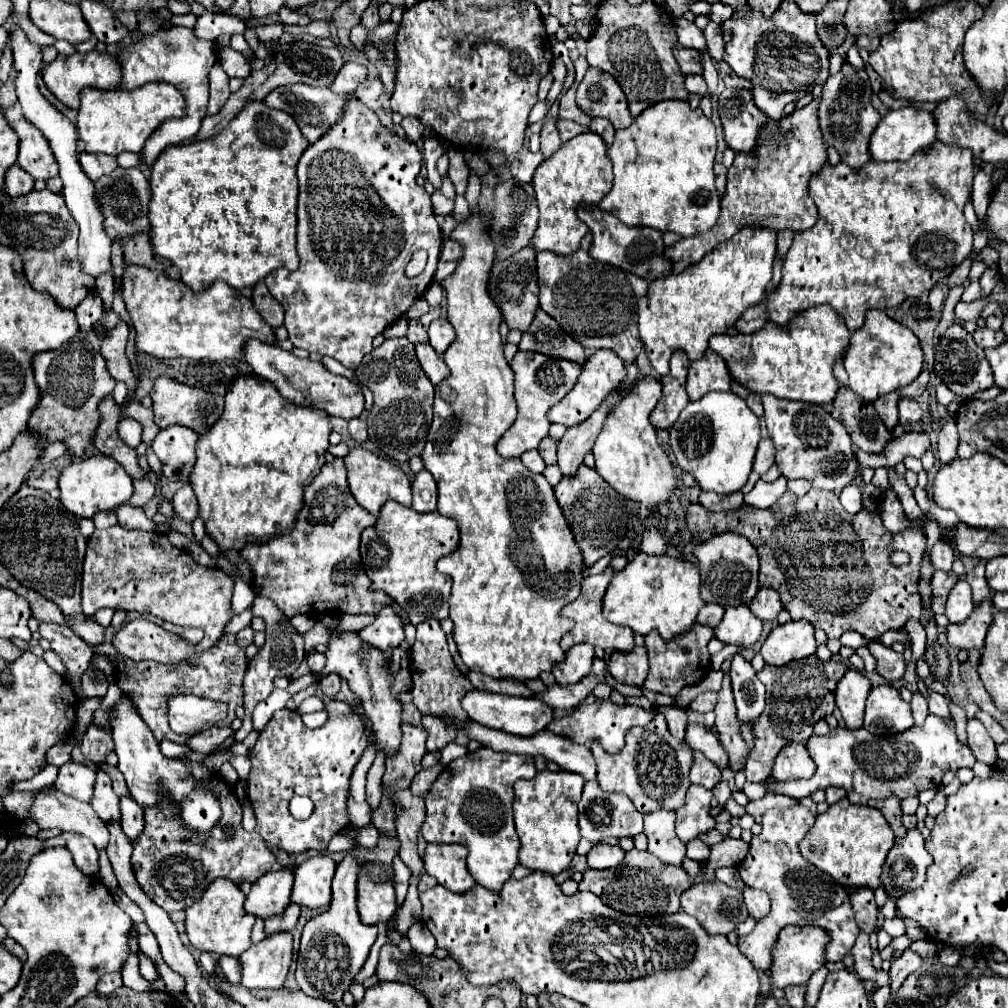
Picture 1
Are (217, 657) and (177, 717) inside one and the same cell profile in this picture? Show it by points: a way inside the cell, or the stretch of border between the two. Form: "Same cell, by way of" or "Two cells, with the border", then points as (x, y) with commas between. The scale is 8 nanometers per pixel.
Two cells, with the border (180, 735), (171, 730), (167, 719), (167, 697), (171, 697), (171, 695), (195, 694), (199, 697), (225, 702), (229, 712), (224, 724)

